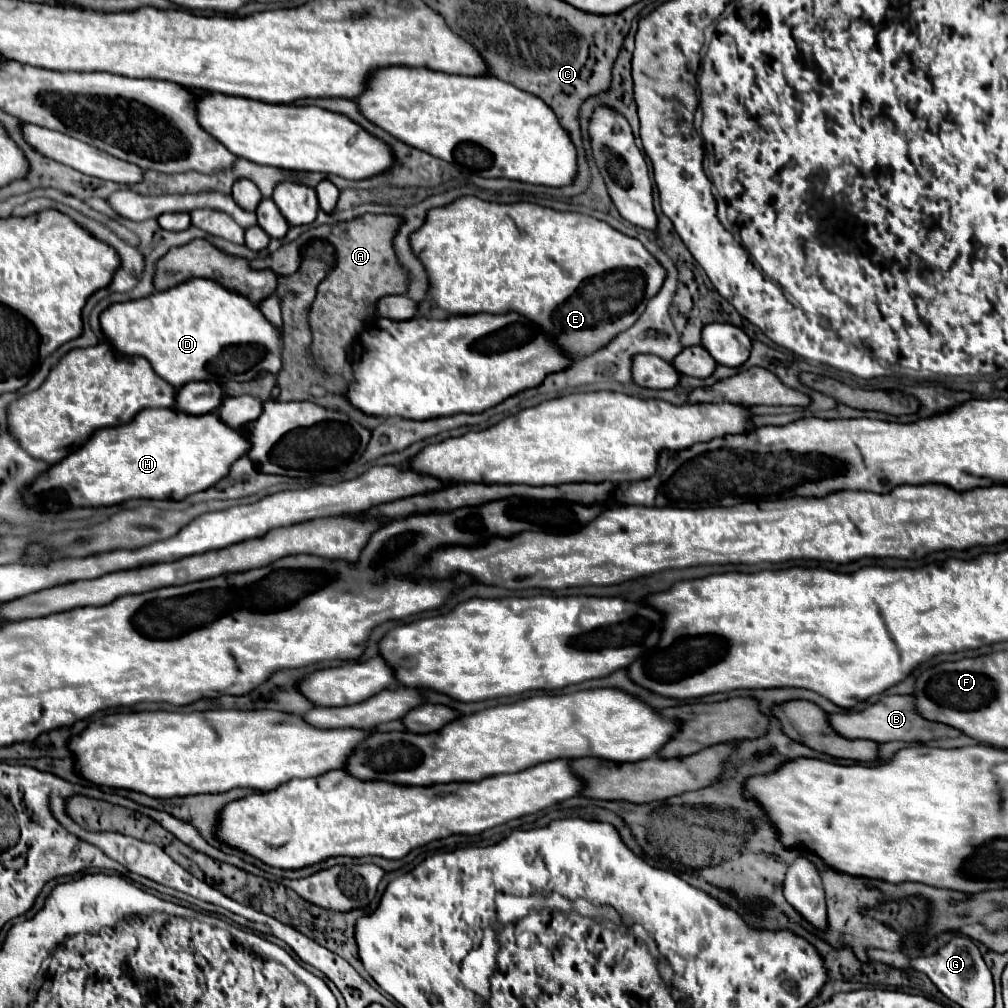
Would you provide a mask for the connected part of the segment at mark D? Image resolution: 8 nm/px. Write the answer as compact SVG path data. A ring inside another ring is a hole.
M191 279L173 289L151 293L145 299L113 303L101 313L99 321L105 341L117 355L145 357L151 363L153 371L177 389L191 381L251 381L259 371L269 371L273 375L281 371L281 339L277 329L261 315L259 307L253 305L249 299L231 293L209 279Z

